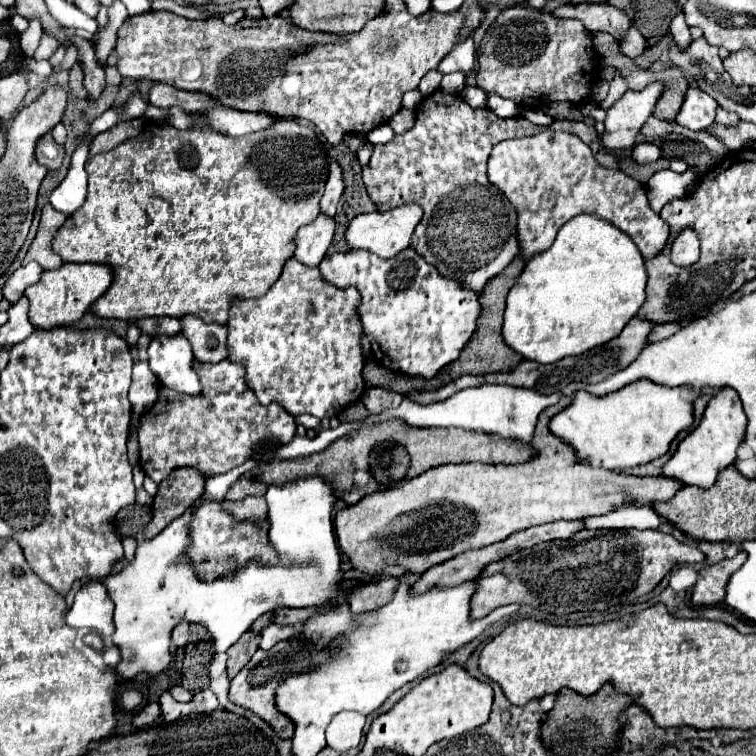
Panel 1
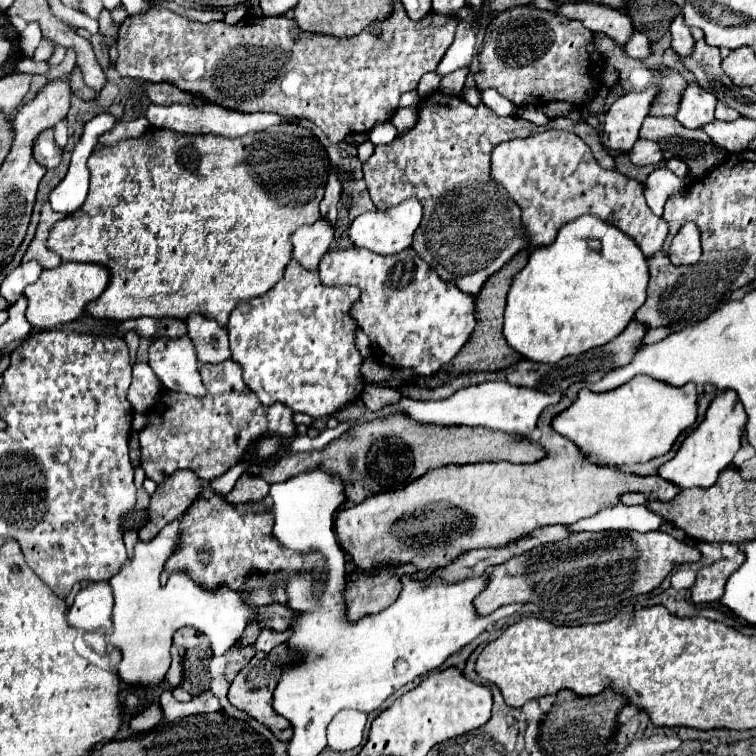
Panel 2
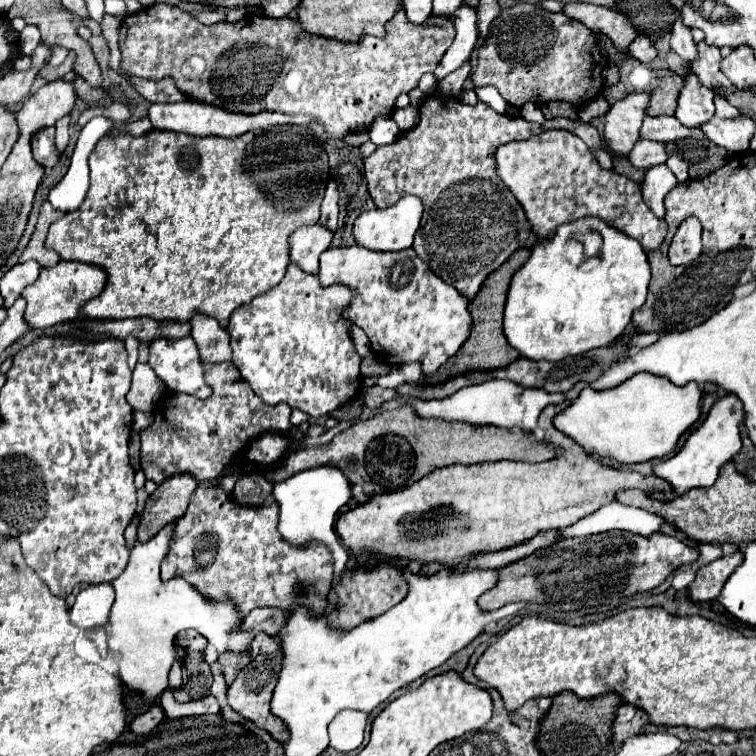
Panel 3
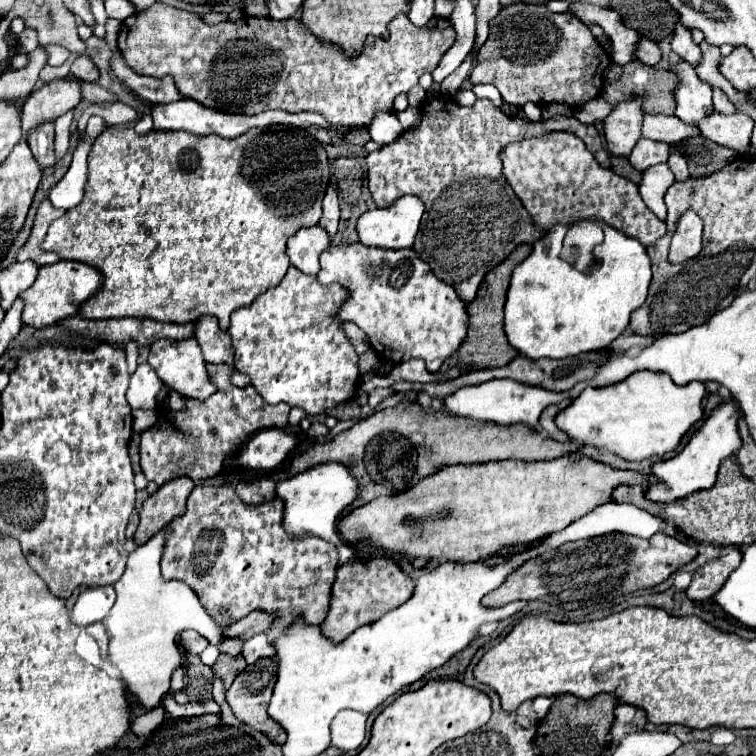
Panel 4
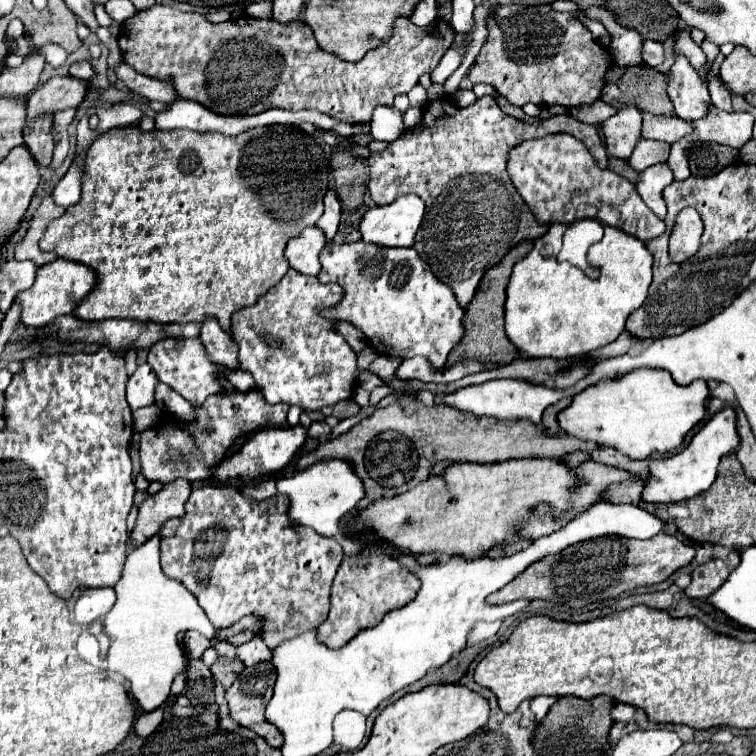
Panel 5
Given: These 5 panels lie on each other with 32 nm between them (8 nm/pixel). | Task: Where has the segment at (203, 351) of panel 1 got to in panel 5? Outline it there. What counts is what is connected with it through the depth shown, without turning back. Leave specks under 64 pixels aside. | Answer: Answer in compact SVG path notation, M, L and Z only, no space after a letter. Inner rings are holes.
M208 318L202 324L202 334L200 334L202 344L206 346L208 356L218 362L224 364L228 368L238 368L238 344L234 342L234 338L224 332L218 322L214 318Z

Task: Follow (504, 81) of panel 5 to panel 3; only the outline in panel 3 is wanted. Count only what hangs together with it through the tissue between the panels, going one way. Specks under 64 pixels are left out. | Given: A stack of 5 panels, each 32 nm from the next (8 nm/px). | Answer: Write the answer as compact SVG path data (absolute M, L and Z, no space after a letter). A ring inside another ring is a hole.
M520 4L502 10L500 16L492 22L490 36L478 50L478 66L472 72L472 82L474 86L496 86L502 98L516 108L524 106L526 102L542 106L552 100L582 106L600 94L602 70L606 68L606 64L606 56L596 46L596 36L582 22L566 14L552 14L536 4Z

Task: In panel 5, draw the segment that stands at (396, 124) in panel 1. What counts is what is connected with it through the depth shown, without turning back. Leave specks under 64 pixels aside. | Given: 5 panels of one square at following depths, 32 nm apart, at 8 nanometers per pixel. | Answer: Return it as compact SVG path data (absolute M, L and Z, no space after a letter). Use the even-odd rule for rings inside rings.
M408 108L404 114L404 126L406 128L414 128L422 122L422 110L420 108Z

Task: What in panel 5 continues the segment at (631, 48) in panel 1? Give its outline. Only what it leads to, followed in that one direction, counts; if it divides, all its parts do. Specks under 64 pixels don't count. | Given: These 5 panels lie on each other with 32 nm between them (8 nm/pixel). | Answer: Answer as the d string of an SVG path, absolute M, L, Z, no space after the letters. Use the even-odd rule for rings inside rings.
M644 42L644 52L642 52L644 62L650 68L656 68L664 62L664 48L660 42Z

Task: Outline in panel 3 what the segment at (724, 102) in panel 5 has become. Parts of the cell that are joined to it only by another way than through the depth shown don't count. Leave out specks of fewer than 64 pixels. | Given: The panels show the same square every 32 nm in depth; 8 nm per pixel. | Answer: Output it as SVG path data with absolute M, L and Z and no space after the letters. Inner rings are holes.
M718 92L714 94L714 104L716 104L716 114L718 116L724 116L724 118L736 116L736 108L732 104L728 104L728 100L724 100L724 96L720 96Z

